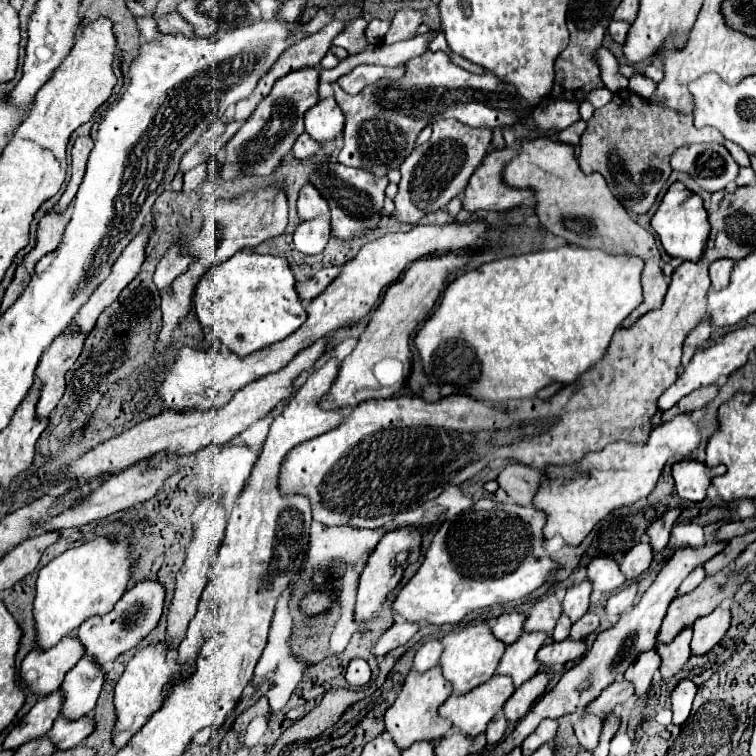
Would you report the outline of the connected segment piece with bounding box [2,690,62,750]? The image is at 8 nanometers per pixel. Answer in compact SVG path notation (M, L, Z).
M54 692L50 696L40 698L34 708L10 730L10 734L6 736L2 750L16 750L20 746L24 746L28 740L46 736L48 730L52 728L54 720L60 714L60 704L62 704L62 692Z

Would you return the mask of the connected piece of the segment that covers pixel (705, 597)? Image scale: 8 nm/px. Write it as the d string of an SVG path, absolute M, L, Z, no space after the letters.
M726 568L716 576L708 576L696 590L674 598L668 606L660 634L656 636L656 644L672 642L684 628L692 626L700 616L706 616L716 606L730 600L738 592L736 588L740 588L740 582L728 578Z

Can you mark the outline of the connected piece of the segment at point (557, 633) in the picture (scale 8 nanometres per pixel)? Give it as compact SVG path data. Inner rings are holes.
M560 616L558 624L556 624L556 628L554 628L554 636L552 636L552 638L554 638L556 642L566 640L568 634L570 634L570 626L572 626L572 622L570 622L566 616Z

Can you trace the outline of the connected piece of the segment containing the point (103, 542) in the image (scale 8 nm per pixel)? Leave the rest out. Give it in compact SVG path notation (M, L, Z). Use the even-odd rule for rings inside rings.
M96 538L78 548L66 550L48 562L36 580L34 620L36 620L36 650L48 650L62 638L76 634L76 628L92 616L102 616L114 608L130 580L130 566L134 564L132 550L122 542Z

